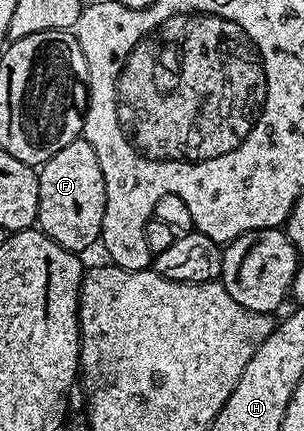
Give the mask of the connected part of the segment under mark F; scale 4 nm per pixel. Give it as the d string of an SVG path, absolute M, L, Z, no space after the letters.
M75 139L66 149L58 149L50 161L43 163L38 174L36 223L39 230L67 251L84 253L87 247L97 246L106 209L106 185L102 181L98 156L87 139Z

